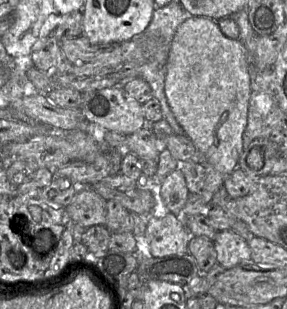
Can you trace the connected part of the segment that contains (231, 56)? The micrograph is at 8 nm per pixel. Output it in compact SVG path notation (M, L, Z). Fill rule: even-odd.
M188 17L177 28L169 45L164 93L176 121L203 156L206 178L200 195L203 203L210 205L223 186L226 176L238 166L243 148L243 133L247 125L251 96L250 56L246 46L239 39L226 37L221 32L217 21L207 17Z

